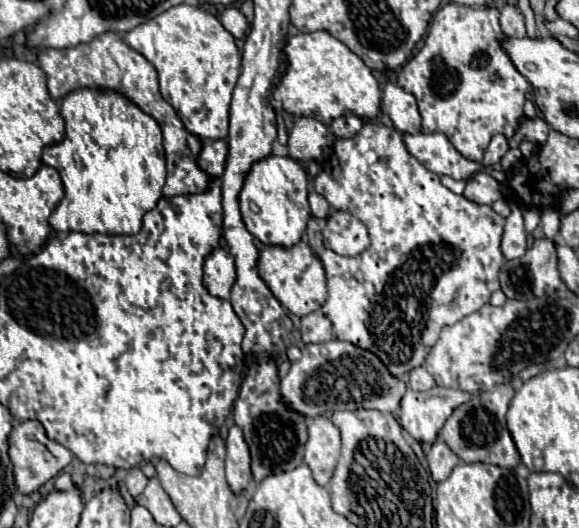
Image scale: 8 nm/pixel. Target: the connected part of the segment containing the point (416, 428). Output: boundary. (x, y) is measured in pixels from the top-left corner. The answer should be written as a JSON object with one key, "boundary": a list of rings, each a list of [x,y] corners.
{"boundary":[[[434,387],[424,393],[408,389],[400,405],[400,425],[416,441],[434,443],[450,413],[470,397],[470,393],[462,393],[460,389]]]}

